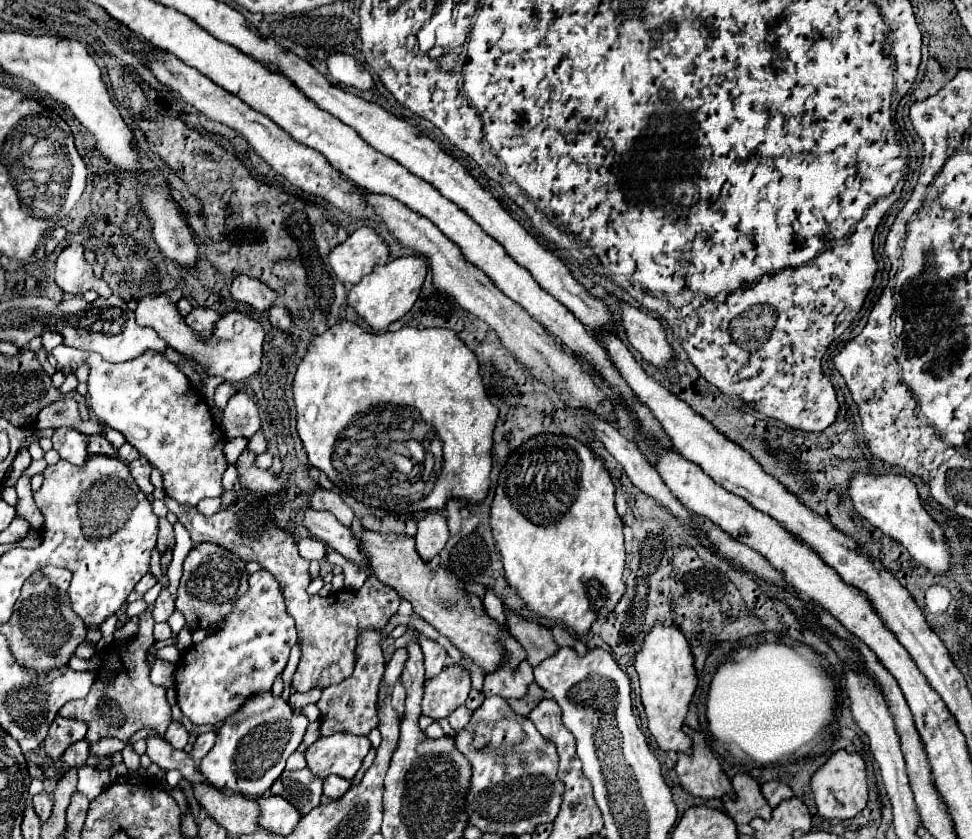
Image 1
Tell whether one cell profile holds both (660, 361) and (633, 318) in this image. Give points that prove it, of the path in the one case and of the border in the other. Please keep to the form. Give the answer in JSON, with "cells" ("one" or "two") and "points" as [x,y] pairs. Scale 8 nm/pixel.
{"cells":"one","points":[[660,343]]}

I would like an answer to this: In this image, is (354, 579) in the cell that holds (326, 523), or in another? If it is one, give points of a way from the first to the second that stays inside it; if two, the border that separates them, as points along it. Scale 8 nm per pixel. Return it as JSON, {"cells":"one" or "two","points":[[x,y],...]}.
{"cells":"two","points":[[334,551],[341,553],[344,557],[346,557],[346,559],[349,559],[350,561],[356,562],[357,564],[366,565]]}

